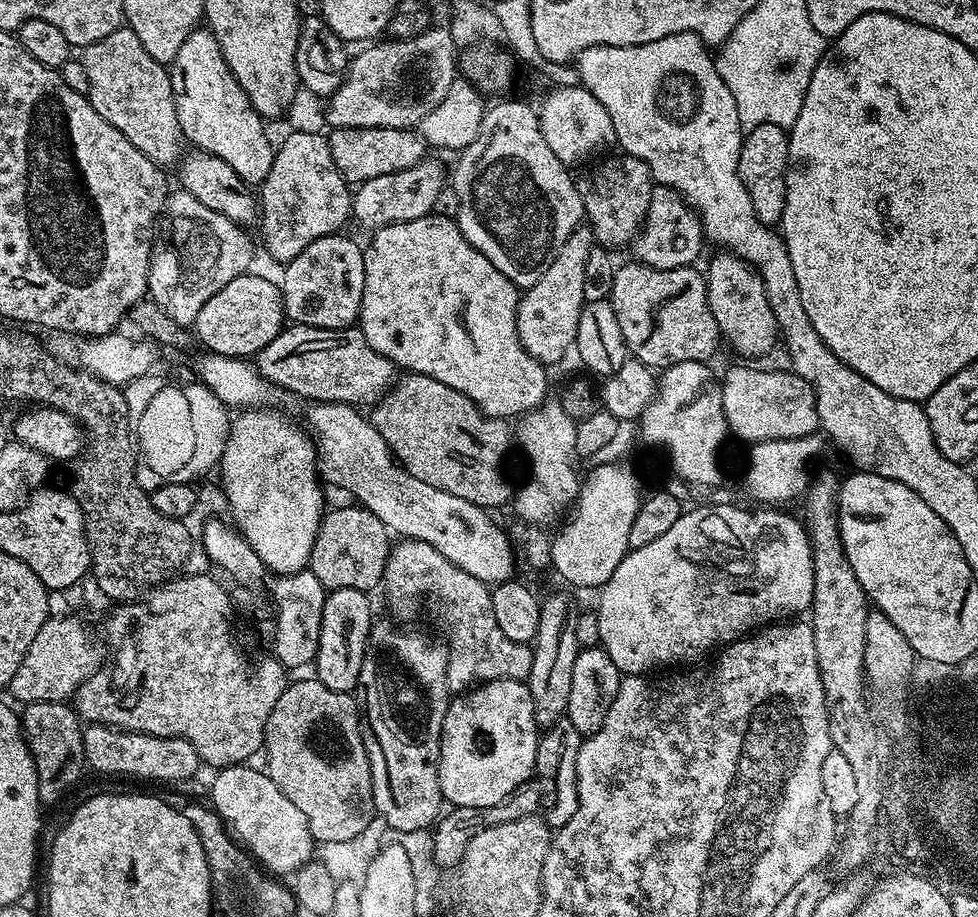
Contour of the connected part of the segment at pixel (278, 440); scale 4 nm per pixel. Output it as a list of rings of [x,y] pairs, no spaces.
[[[244,410],[231,421],[228,441],[218,465],[224,496],[232,511],[231,523],[250,542],[254,554],[269,573],[289,576],[308,568],[308,559],[314,550],[314,538],[326,511],[324,496],[320,493],[316,446],[303,431],[287,424],[276,410]]]

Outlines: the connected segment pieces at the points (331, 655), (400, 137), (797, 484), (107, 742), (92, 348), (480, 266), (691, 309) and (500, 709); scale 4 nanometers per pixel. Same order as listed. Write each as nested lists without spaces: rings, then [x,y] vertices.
[[[331,590],[324,597],[318,630],[318,652],[314,661],[315,679],[330,690],[355,693],[362,658],[368,649],[368,635],[374,623],[369,593],[362,590]]]
[[[332,128],[329,133],[326,139],[330,146],[330,158],[342,178],[352,186],[359,186],[382,174],[406,170],[426,156],[424,139],[419,131],[411,128]]]
[[[813,434],[804,437],[782,438],[781,440],[768,440],[760,443],[753,443],[747,450],[748,469],[744,472],[744,492],[752,500],[757,500],[757,505],[782,506],[786,500],[799,501],[803,497],[809,483],[810,471],[808,467],[812,464],[812,459],[819,454],[826,444],[825,437],[820,434]]]
[[[88,724],[82,734],[84,763],[108,776],[137,776],[140,780],[188,780],[202,761],[194,746],[182,738],[151,736],[141,732],[123,732],[109,724]]]
[[[116,330],[107,336],[78,336],[71,332],[56,332],[49,336],[52,337],[46,340],[46,344],[56,359],[80,367],[108,384],[126,386],[131,380],[149,375],[156,364],[157,345],[152,340],[131,340]]]
[[[429,214],[422,218],[414,218],[410,222],[391,224],[385,228],[377,228],[371,233],[372,241],[364,248],[364,289],[362,290],[358,327],[363,332],[366,342],[370,342],[370,346],[374,346],[376,353],[391,360],[397,369],[426,374],[430,378],[438,378],[438,382],[446,382],[446,386],[466,394],[466,398],[475,402],[488,416],[519,418],[524,413],[540,407],[549,395],[548,376],[544,373],[547,372],[545,365],[541,364],[539,360],[535,360],[518,338],[516,311],[520,305],[521,289],[517,288],[514,282],[510,282],[510,278],[506,278],[506,274],[494,270],[490,258],[486,258],[481,252],[474,250],[474,246],[470,246],[470,242],[466,242],[462,230],[456,225],[455,219],[451,215],[436,215]]]
[[[631,263],[617,267],[610,297],[629,353],[653,370],[678,362],[707,361],[722,344],[722,337],[714,314],[710,314],[705,273],[696,266],[658,270]]]
[[[490,680],[449,703],[440,735],[440,789],[445,801],[458,808],[481,808],[502,802],[536,772],[536,747],[540,732],[534,718],[534,698],[522,680]]]

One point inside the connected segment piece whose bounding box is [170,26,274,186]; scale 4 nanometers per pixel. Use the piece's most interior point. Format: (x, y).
(214, 115)

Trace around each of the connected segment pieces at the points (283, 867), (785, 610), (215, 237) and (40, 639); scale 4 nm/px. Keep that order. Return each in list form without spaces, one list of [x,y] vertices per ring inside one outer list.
[[[247,763],[221,768],[212,780],[211,807],[234,833],[235,839],[269,873],[284,878],[313,859],[314,841],[302,810],[274,786],[267,771],[248,768]]]
[[[711,503],[704,504],[701,508],[692,508],[689,510],[681,511],[678,522],[674,522],[674,526],[670,526],[670,530],[666,530],[666,534],[661,534],[655,542],[650,542],[650,546],[642,546],[641,548],[634,548],[629,551],[628,555],[622,558],[622,562],[618,563],[618,568],[614,570],[608,581],[603,584],[603,587],[599,589],[598,594],[600,594],[600,605],[594,608],[596,617],[598,618],[598,634],[600,635],[600,644],[602,645],[605,652],[610,654],[610,662],[614,662],[614,666],[623,674],[624,676],[642,676],[645,674],[655,673],[657,670],[655,668],[660,668],[663,664],[684,664],[680,666],[692,666],[697,662],[703,661],[708,651],[711,653],[713,650],[719,649],[721,646],[726,644],[731,644],[733,640],[739,640],[741,636],[751,633],[754,626],[764,626],[769,622],[780,622],[785,618],[792,618],[795,612],[807,613],[812,607],[812,595],[814,594],[814,562],[812,561],[812,543],[808,540],[807,531],[799,519],[796,520],[792,516],[787,516],[786,513],[782,512],[784,510],[756,510],[760,512],[752,512],[748,516],[748,520],[740,520],[740,516],[736,512],[732,512],[728,516],[728,520],[712,520],[712,508]]]
[[[169,191],[166,197],[168,224],[172,227],[169,244],[159,249],[158,258],[148,266],[148,296],[174,322],[195,325],[198,310],[234,278],[245,275],[252,264],[252,240],[248,232],[226,216],[210,214],[193,194]]]
[[[49,615],[48,620],[38,630],[26,658],[18,666],[14,678],[8,684],[7,691],[12,692],[13,701],[20,700],[21,705],[34,702],[68,702],[75,697],[76,691],[101,667],[100,648],[88,628],[76,616]]]

